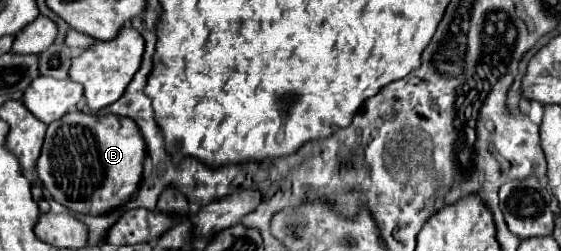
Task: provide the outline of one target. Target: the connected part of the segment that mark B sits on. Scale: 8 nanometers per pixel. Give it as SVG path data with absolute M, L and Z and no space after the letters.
M71 111L47 127L37 175L51 197L69 211L103 215L123 207L137 191L145 151L145 141L129 117Z

